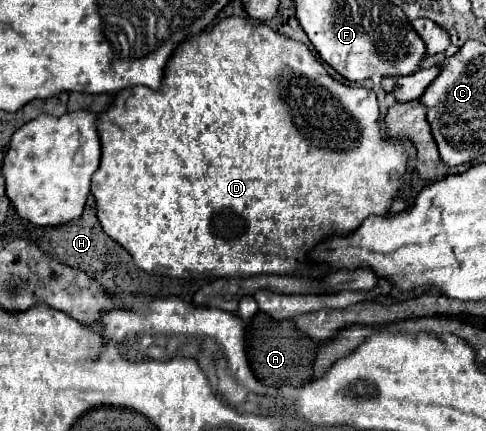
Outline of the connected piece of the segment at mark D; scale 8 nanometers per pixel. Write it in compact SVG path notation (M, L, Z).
M242 17L222 19L208 33L200 33L182 41L176 53L164 67L164 81L158 91L138 87L120 91L112 105L98 115L98 133L102 143L102 161L92 175L92 195L96 199L96 215L108 237L118 241L132 257L134 263L146 273L168 277L252 277L252 275L290 275L310 265L308 253L316 243L324 241L332 233L350 233L356 225L370 215L390 213L392 199L402 187L402 175L406 171L406 151L400 141L384 139L378 127L378 101L376 93L362 87L348 87L334 81L320 61L316 61L310 49L290 37L272 31L268 25L252 25Z

